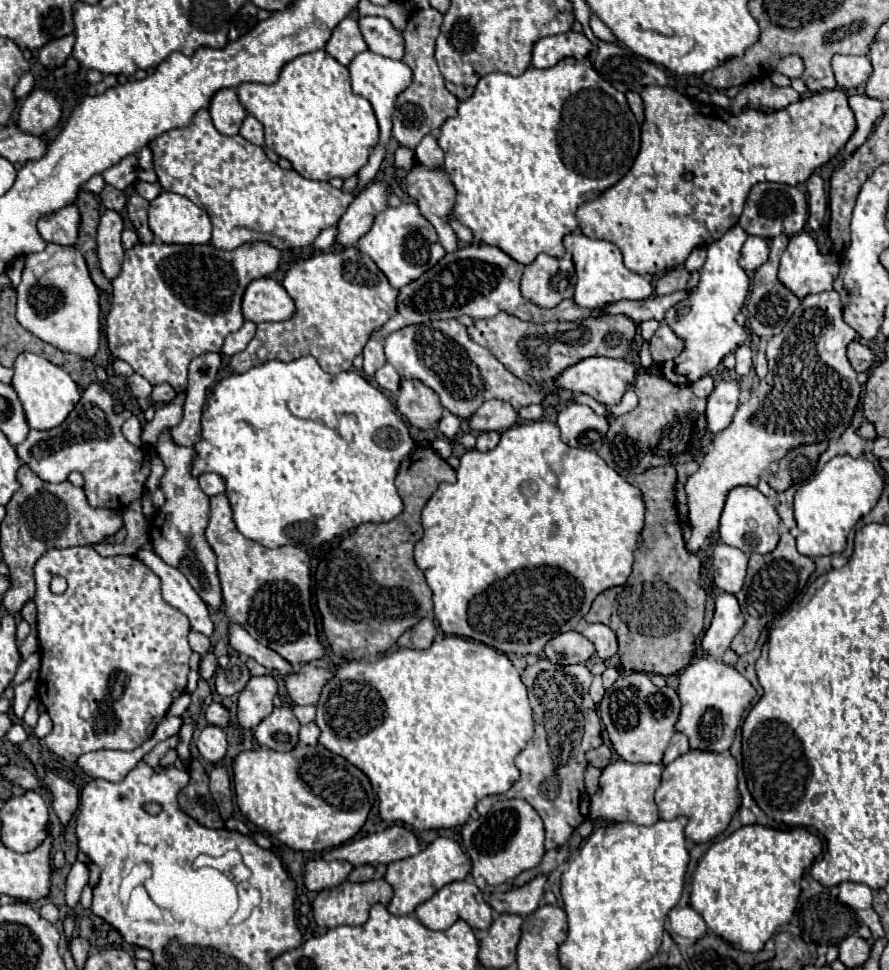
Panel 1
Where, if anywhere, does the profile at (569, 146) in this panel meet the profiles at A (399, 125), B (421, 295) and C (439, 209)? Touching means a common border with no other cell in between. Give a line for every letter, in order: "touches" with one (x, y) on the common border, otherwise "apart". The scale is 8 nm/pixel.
A: touches (451, 117)
B: touches (502, 252)
C: touches (454, 188)

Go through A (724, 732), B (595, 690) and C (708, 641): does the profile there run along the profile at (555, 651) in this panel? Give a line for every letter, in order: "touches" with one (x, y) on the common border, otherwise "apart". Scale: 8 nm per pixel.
A: apart
B: apart
C: apart

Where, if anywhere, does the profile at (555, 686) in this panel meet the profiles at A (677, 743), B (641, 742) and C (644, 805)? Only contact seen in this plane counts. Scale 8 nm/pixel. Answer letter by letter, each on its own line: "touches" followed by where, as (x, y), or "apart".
A: apart
B: touches (599, 717)
C: touches (589, 806)

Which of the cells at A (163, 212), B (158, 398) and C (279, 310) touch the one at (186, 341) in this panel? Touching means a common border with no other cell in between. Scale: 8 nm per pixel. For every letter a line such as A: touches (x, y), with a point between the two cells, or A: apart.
A: touches (181, 244)
B: touches (168, 384)
C: touches (244, 293)

